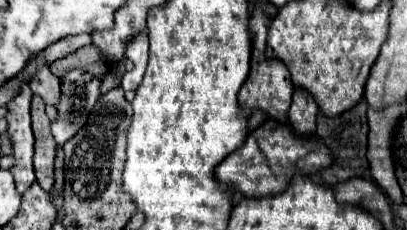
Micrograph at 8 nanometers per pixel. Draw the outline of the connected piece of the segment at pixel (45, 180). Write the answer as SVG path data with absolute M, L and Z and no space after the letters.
M32 97L32 129L35 137L34 169L36 181L44 191L52 189L54 183L54 155L56 143L50 133L50 119L46 117L42 97Z

